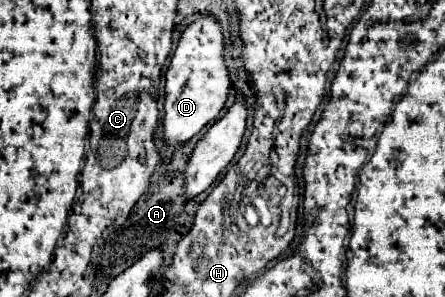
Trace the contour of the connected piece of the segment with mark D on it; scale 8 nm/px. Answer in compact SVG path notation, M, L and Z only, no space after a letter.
M199 18L183 30L171 64L165 72L163 140L169 146L189 142L203 126L213 122L227 100L229 72L223 58L223 34L215 18Z

